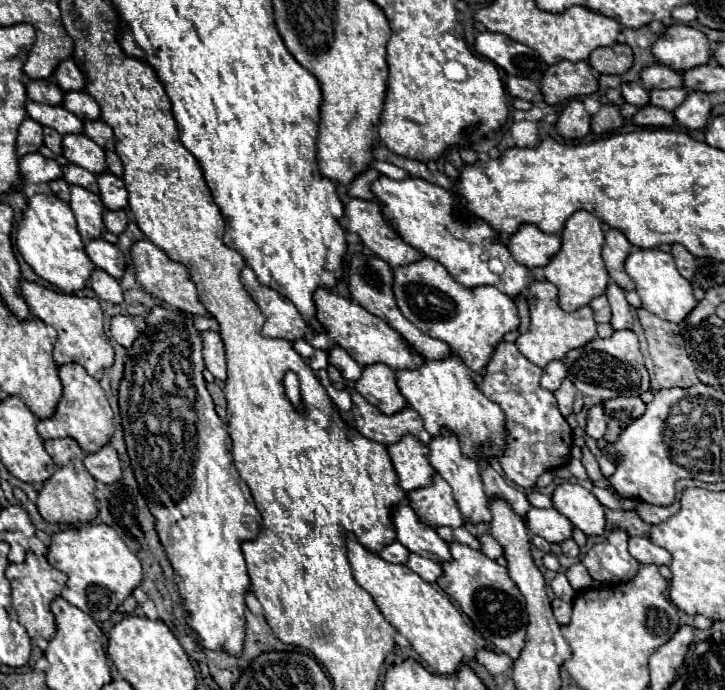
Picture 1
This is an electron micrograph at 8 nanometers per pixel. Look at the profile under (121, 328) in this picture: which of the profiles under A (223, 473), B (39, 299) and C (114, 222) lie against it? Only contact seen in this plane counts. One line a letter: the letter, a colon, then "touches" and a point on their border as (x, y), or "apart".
A: touches (133, 342)
B: touches (107, 332)
C: apart

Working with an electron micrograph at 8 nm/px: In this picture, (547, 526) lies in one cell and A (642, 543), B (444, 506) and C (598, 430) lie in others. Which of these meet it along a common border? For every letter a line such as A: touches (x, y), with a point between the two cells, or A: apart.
A: apart
B: apart
C: apart

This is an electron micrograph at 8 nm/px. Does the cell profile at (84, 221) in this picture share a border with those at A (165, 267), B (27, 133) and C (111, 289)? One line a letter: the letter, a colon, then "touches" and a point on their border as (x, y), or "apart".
A: apart
B: apart
C: apart

